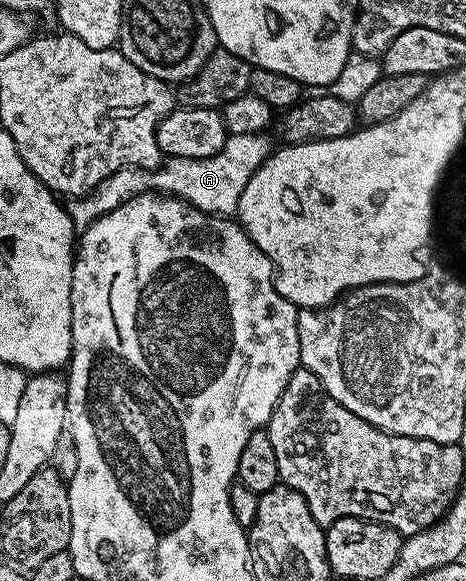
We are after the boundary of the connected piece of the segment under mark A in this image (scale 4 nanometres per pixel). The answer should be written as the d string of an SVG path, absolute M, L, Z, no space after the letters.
M237 134L228 136L225 146L209 158L167 158L158 168L122 168L105 178L87 195L72 199L69 204L71 221L76 229L88 228L97 218L117 210L125 202L138 196L158 194L185 201L188 206L208 216L230 217L238 213L241 194L249 186L249 178L273 151L270 135Z

